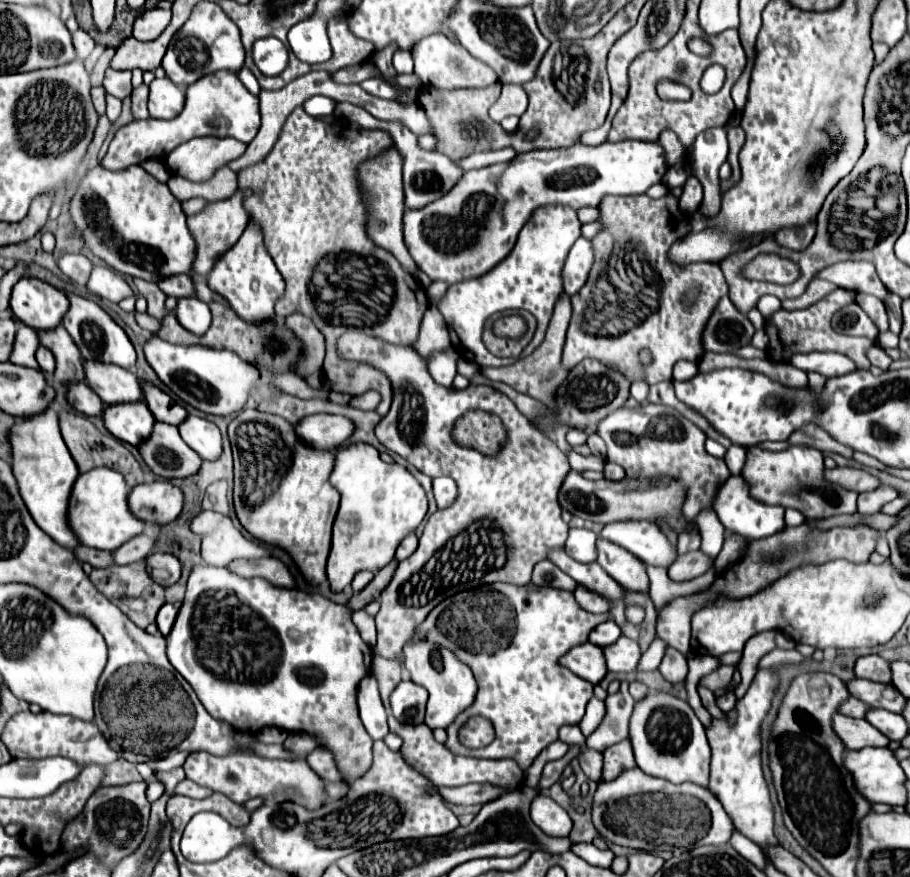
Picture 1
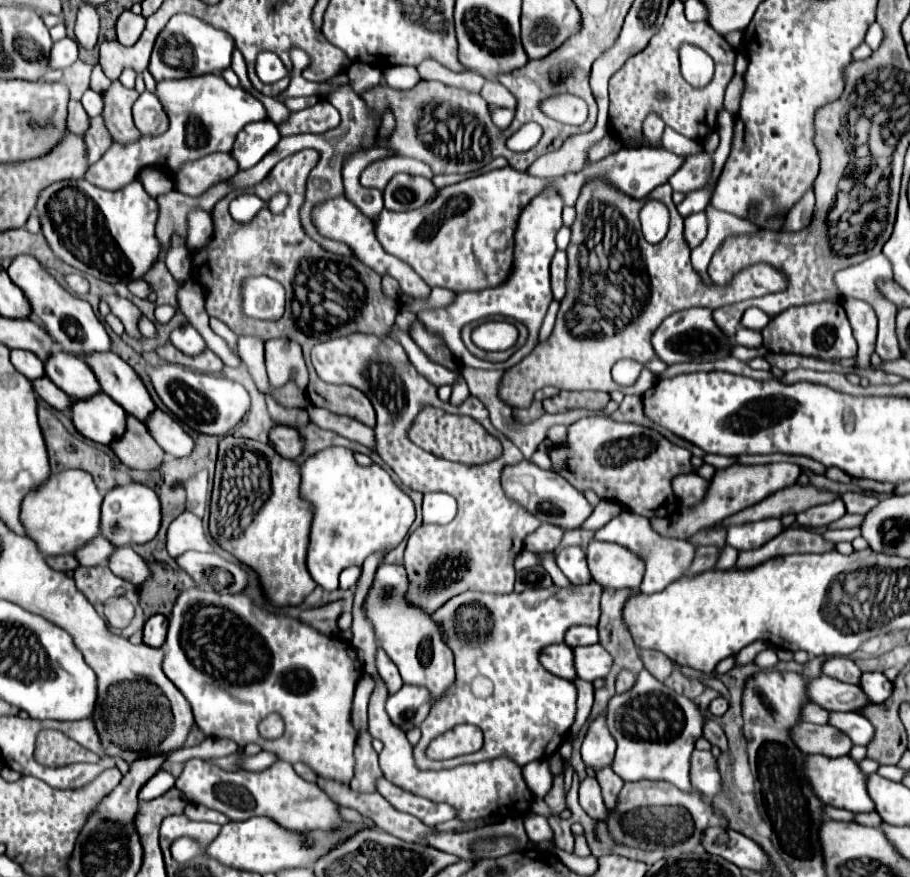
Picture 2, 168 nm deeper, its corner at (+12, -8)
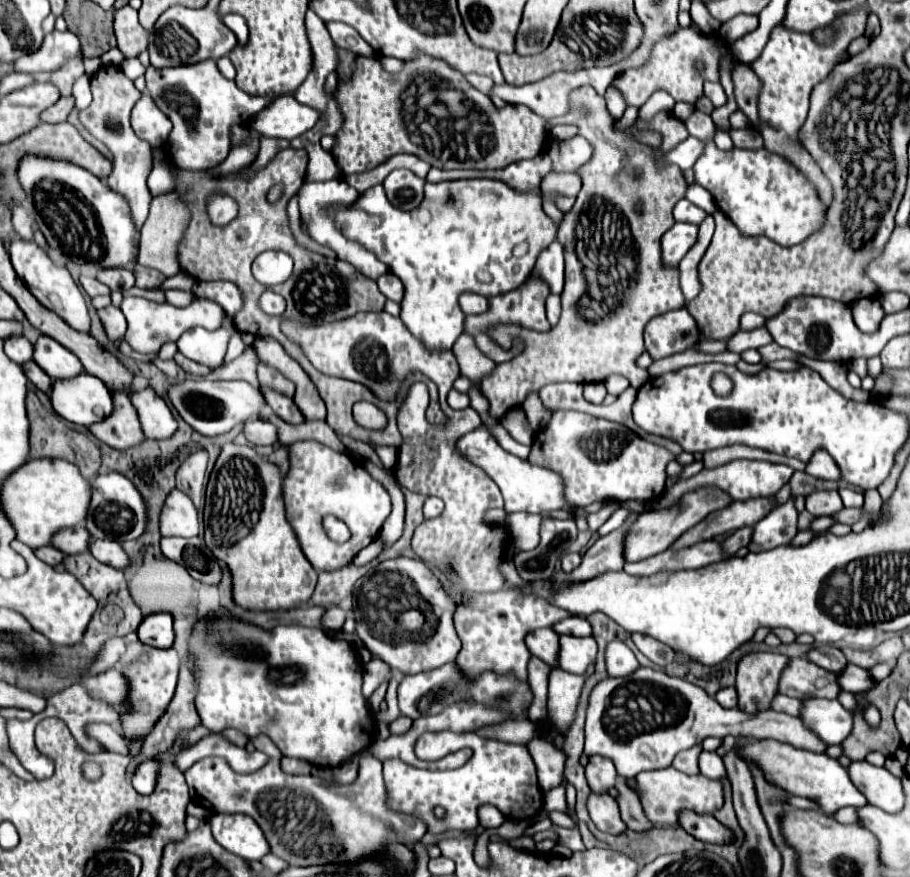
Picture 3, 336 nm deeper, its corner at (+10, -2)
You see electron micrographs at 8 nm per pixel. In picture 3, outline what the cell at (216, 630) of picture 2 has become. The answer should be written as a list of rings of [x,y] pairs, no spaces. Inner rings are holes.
[[[225,610],[225,614],[197,618],[187,640],[187,652],[189,668],[197,682],[195,706],[203,726],[211,732],[235,728],[249,738],[263,732],[275,742],[283,756],[327,768],[339,766],[343,760],[373,742],[373,718],[367,708],[367,700],[361,694],[363,666],[355,648],[347,640],[337,642],[323,634],[323,630],[307,626],[277,626],[271,632],[239,620]]]

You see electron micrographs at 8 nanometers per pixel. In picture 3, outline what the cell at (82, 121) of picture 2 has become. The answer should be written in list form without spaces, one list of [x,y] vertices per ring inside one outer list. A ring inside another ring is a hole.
[[[61,98],[57,104],[53,104],[49,110],[45,110],[45,114],[41,114],[43,122],[49,124],[59,124],[59,122],[67,122],[67,116],[71,114],[71,110],[75,108],[75,98]]]

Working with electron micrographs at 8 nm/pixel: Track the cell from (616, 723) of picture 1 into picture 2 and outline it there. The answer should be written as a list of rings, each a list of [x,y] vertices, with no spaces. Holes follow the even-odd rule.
[[[603,712],[591,724],[581,746],[581,756],[583,762],[597,772],[599,768],[605,768],[613,762],[613,754],[615,754],[615,740],[605,726],[605,712]]]

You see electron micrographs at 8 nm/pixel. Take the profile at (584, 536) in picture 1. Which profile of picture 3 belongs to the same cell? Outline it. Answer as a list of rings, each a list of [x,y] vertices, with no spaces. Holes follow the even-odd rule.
[[[569,552],[569,554],[565,554],[563,560],[561,560],[561,568],[563,568],[565,572],[575,570],[579,564],[581,564],[581,554],[579,554],[579,552]]]

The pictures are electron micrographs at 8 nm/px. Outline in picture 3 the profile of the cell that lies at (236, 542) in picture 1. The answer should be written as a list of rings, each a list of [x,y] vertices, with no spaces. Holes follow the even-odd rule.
[[[173,490],[165,506],[161,510],[161,534],[165,538],[169,536],[181,536],[181,538],[193,538],[199,532],[199,520],[197,520],[197,508],[189,500],[187,494],[181,494],[179,490]]]

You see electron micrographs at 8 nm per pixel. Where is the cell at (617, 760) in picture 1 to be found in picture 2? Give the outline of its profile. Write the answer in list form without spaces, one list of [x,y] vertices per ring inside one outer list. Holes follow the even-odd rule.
[[[611,766],[599,770],[599,772],[597,772],[597,780],[599,780],[601,790],[603,790],[605,806],[607,806],[607,808],[613,808],[613,806],[617,804],[619,792],[621,792],[621,788],[623,788],[623,780],[611,770]]]

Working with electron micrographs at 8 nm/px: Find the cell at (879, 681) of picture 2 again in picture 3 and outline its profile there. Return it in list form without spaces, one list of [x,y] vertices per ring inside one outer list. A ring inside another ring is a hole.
[[[849,664],[843,672],[841,672],[841,688],[843,690],[849,690],[849,692],[867,692],[871,688],[875,688],[877,682],[873,680],[871,672],[865,670],[865,668],[859,668],[859,666],[853,666]]]

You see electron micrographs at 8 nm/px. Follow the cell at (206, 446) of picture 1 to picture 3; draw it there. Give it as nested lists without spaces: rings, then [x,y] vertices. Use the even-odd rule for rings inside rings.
[[[151,388],[133,392],[131,398],[133,398],[133,406],[137,406],[137,414],[141,418],[141,426],[147,438],[167,440],[177,432],[175,416],[171,414],[165,400],[159,398]]]

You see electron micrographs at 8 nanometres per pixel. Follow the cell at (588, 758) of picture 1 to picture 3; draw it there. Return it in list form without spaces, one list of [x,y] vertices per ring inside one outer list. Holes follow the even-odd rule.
[[[591,792],[589,798],[587,798],[587,810],[589,810],[589,816],[595,822],[595,826],[599,830],[603,830],[603,832],[621,834],[627,828],[621,822],[621,816],[619,816],[615,798],[611,798],[609,794]]]

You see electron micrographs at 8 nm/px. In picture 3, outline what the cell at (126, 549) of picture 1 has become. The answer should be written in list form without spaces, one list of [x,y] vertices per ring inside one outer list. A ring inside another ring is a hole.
[[[83,524],[73,526],[73,530],[63,530],[61,534],[57,534],[57,538],[53,538],[51,544],[65,554],[83,554],[89,552],[91,534]]]

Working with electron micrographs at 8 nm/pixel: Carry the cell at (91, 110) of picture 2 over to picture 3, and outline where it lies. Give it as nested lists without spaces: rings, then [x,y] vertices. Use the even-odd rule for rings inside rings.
[[[81,76],[75,86],[73,86],[73,96],[75,96],[75,106],[77,110],[85,110],[91,104],[91,86],[89,86],[89,76]]]

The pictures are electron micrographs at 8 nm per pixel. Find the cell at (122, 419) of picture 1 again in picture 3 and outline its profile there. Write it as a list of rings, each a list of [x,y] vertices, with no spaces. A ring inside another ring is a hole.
[[[91,374],[73,378],[73,382],[55,382],[51,404],[59,416],[87,428],[113,414],[113,396],[109,388]]]

